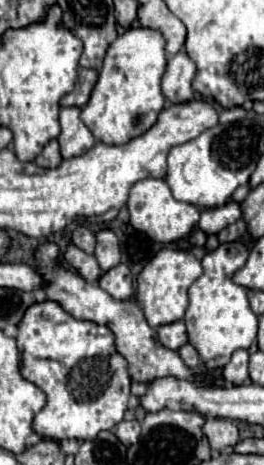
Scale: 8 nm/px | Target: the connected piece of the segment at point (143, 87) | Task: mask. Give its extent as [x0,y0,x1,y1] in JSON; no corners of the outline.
[81,27,165,145]

